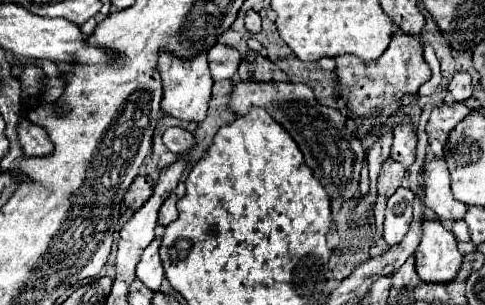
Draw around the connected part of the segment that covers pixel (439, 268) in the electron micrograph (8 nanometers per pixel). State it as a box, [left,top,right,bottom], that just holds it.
[416,220,462,284]

